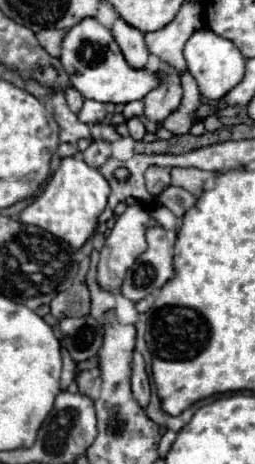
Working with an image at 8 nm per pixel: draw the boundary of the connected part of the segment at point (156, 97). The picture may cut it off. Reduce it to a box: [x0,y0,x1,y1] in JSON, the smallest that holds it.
[143,62,183,122]

